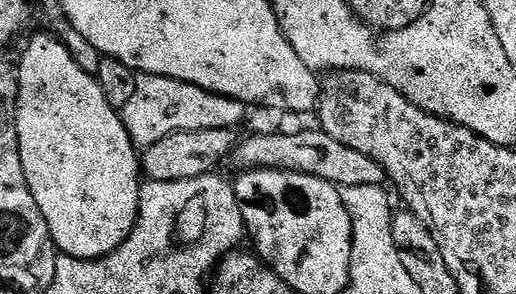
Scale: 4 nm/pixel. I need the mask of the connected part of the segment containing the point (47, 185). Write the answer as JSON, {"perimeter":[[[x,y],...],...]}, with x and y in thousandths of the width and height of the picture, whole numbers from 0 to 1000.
{"perimeter":[[[99,112],[70,119],[56,139],[39,228],[35,214],[31,282],[31,435],[43,588],[50,588],[50,629],[58,629],[81,738],[89,738],[110,857],[147,881],[188,881],[225,854],[264,759],[275,633],[275,541],[252,452],[244,452],[234,381],[205,344],[205,316],[198,316],[186,259],[167,248],[136,194],[136,167]]]}

